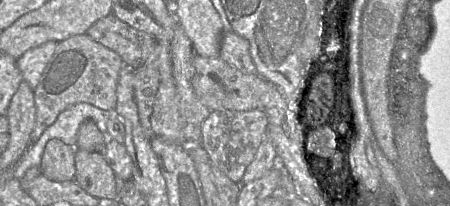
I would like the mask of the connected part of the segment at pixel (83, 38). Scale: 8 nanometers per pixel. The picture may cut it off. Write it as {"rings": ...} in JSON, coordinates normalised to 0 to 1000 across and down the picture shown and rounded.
{"rings":[[[193,165],[167,170],[131,204],[76,432],[80,583],[69,694],[82,684],[100,626],[124,587],[129,558],[160,510],[196,500],[229,534],[251,539],[260,505],[260,398],[276,316],[258,252]]]}

